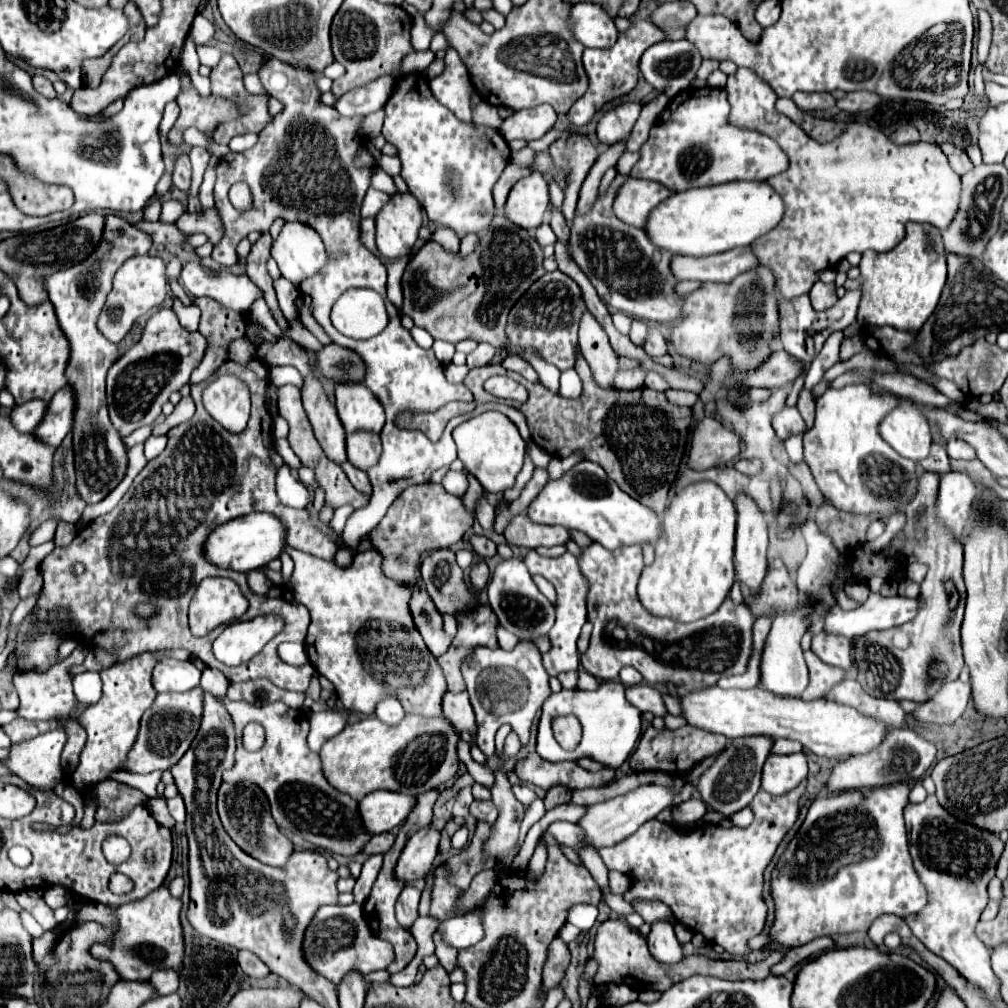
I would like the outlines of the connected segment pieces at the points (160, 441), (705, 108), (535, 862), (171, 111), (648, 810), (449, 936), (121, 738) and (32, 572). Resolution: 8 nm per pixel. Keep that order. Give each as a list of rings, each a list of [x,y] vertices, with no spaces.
[[[151,435],[147,441],[145,441],[145,457],[151,461],[155,459],[167,445],[167,435]]]
[[[689,87],[683,93],[675,95],[669,101],[667,109],[653,123],[649,139],[639,149],[641,157],[633,165],[631,177],[659,181],[671,191],[685,191],[691,187],[707,187],[727,181],[765,181],[775,173],[783,173],[783,169],[787,169],[787,155],[783,153],[783,149],[779,149],[779,145],[775,145],[775,141],[757,131],[729,125],[727,115],[729,115],[729,101],[725,89]]]
[[[541,835],[539,837],[539,843],[537,843],[537,847],[535,847],[535,851],[528,864],[529,871],[527,871],[527,875],[535,880],[543,873],[547,861],[547,849],[545,849],[543,843],[545,843],[545,839]]]
[[[175,101],[167,103],[167,107],[165,107],[165,115],[163,115],[163,121],[161,121],[159,131],[161,131],[161,133],[169,133],[169,129],[171,129],[173,123],[177,121],[177,117],[179,117],[179,105],[177,105]]]
[[[643,785],[627,795],[609,799],[605,803],[589,805],[585,815],[577,821],[577,827],[581,827],[585,831],[585,845],[591,845],[595,849],[611,847],[615,843],[623,841],[625,837],[629,837],[631,833],[635,833],[645,821],[657,817],[657,813],[661,813],[669,805],[673,805],[673,793],[667,787]]]
[[[475,909],[467,915],[461,917],[453,917],[443,921],[443,925],[439,925],[439,929],[443,933],[443,939],[457,947],[457,949],[467,949],[471,945],[475,945],[477,941],[483,939],[483,917],[481,911]]]
[[[147,651],[139,657],[133,657],[131,661],[125,661],[123,665],[113,665],[99,671],[103,681],[103,695],[99,703],[89,705],[77,719],[87,731],[87,740],[81,751],[81,763],[73,779],[103,781],[109,779],[115,771],[121,771],[119,767],[123,765],[123,761],[127,761],[127,753],[137,739],[141,715],[145,713],[145,709],[151,707],[157,695],[151,685],[151,671],[155,663],[157,657],[153,655],[153,651]]]
[[[29,569],[21,581],[19,581],[19,587],[17,587],[17,593],[21,599],[29,597],[29,595],[35,595],[41,591],[41,585],[43,585],[43,577],[39,573],[39,569]]]

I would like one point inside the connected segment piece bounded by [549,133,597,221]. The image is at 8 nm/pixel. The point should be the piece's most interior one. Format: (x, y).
(574, 152)

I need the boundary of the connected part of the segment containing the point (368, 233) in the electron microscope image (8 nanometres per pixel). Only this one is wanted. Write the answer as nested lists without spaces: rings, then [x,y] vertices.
[[[369,217],[369,219],[361,219],[359,231],[361,231],[361,243],[363,243],[369,251],[373,251],[381,261],[385,261],[383,255],[377,251],[377,245],[375,245],[375,221],[373,221],[371,217]]]

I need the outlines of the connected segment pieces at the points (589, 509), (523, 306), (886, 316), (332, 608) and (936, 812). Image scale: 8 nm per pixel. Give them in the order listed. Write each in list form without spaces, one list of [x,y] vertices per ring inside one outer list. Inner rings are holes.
[[[581,461],[559,479],[549,479],[527,507],[527,517],[539,525],[561,525],[571,531],[583,531],[609,551],[621,545],[641,545],[643,541],[655,543],[659,533],[659,517],[621,491],[615,481],[607,479],[603,467],[593,461]]]
[[[561,271],[539,277],[509,311],[505,337],[513,347],[533,347],[537,353],[559,371],[571,369],[577,359],[577,331],[587,305],[579,285]]]
[[[909,221],[905,231],[905,239],[895,249],[887,253],[865,251],[861,257],[861,323],[893,325],[897,329],[917,331],[921,329],[923,321],[927,321],[927,317],[935,311],[947,279],[941,231],[933,225],[915,221]]]
[[[289,545],[285,547],[285,551],[295,561],[295,571],[291,577],[295,599],[307,605],[311,613],[311,625],[309,625],[309,637],[307,637],[309,661],[319,675],[327,677],[335,685],[341,703],[349,711],[371,715],[379,701],[387,697],[395,697],[401,701],[405,713],[421,715],[421,717],[443,717],[441,701],[443,701],[443,695],[447,693],[447,683],[437,659],[427,649],[427,645],[423,643],[423,637],[419,635],[413,623],[411,609],[409,609],[413,587],[393,581],[383,573],[381,553],[377,553],[375,549],[357,551],[351,567],[341,569],[333,561],[313,557]]]
[[[927,795],[923,803],[909,803],[904,808],[904,819],[913,867],[929,895],[927,905],[919,913],[907,915],[905,923],[931,953],[943,957],[965,979],[977,983],[989,999],[1001,999],[999,981],[989,963],[991,951],[975,935],[975,925],[987,905],[987,883],[995,875],[997,861],[1003,853],[1001,839],[955,821],[939,805],[935,795]]]

